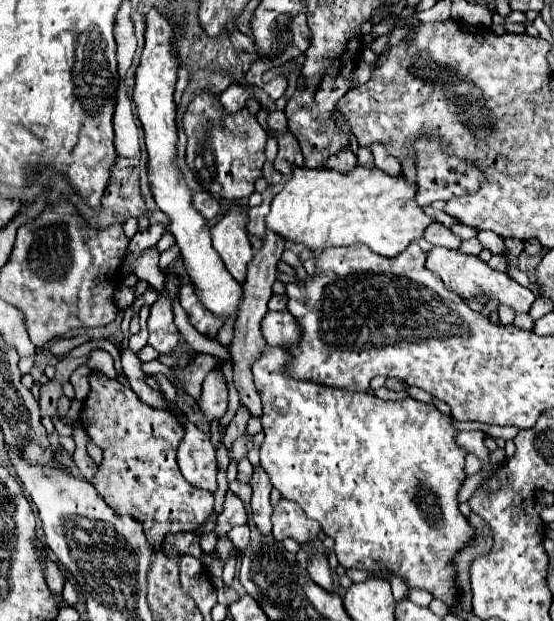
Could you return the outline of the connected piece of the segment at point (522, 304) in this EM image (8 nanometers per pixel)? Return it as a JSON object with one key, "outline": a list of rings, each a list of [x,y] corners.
{"outline":[[[433,247],[433,251],[429,251],[427,255],[427,267],[437,273],[445,287],[451,289],[453,293],[457,293],[459,297],[463,297],[465,301],[473,299],[473,297],[487,297],[487,299],[497,299],[501,305],[507,305],[511,307],[517,315],[521,313],[529,313],[533,301],[535,301],[535,295],[531,289],[519,285],[517,281],[509,279],[505,273],[499,273],[499,271],[493,271],[487,263],[483,263],[479,257],[473,257],[473,255],[465,255],[465,253],[459,253],[455,249],[445,249],[445,247]]]}

